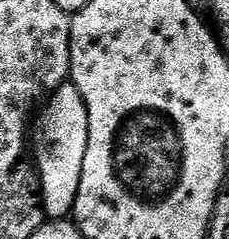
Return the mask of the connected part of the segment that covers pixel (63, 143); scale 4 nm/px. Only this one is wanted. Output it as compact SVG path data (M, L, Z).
M65 81L47 96L30 131L30 155L36 174L40 176L40 197L44 214L49 220L64 221L72 215L78 197L78 185L82 181L82 161L86 161L87 140L86 101L82 101L82 93L78 93L76 86Z

